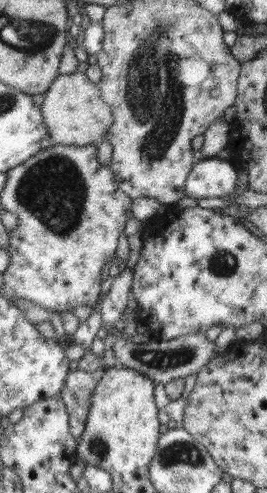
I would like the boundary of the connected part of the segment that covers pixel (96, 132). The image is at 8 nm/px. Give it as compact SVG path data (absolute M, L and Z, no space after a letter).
M85 73L58 74L44 93L41 112L45 126L48 128L52 144L99 145L107 140L107 133L114 123L114 118L107 103L104 103L100 90Z

